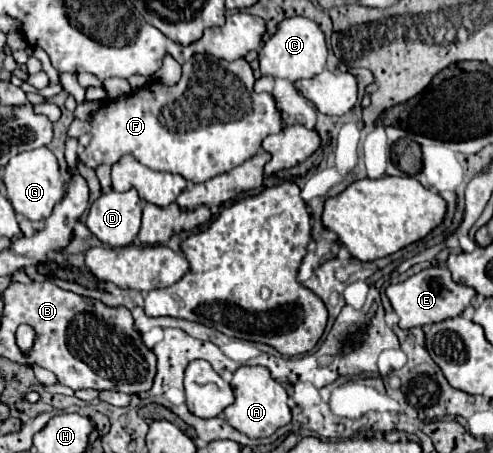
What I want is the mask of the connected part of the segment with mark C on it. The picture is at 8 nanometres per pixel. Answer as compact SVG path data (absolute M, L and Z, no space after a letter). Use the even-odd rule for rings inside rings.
M296 16L280 22L278 32L266 40L266 44L258 50L260 70L264 76L288 78L292 82L302 78L312 78L326 68L326 40L316 22Z

